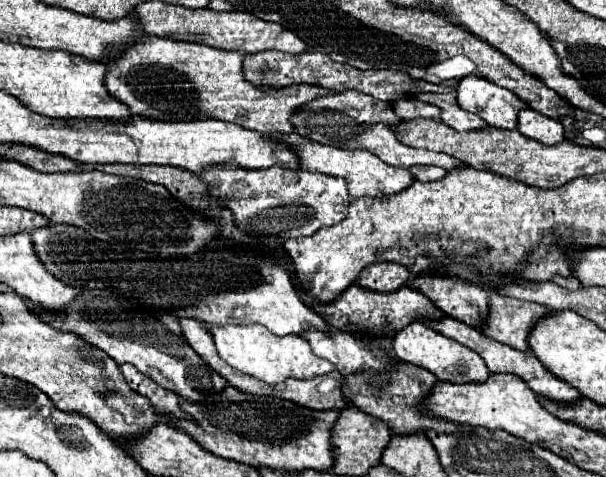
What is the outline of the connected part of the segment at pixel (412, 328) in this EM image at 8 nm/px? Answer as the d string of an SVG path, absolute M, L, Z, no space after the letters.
M411 322L409 326L397 332L397 336L393 338L393 354L401 362L409 362L429 370L441 382L465 384L465 382L485 382L489 378L489 370L483 358L479 358L479 354L475 354L473 350L467 350L467 346L459 342L455 344L451 338L443 338L441 334L429 330L421 322Z

